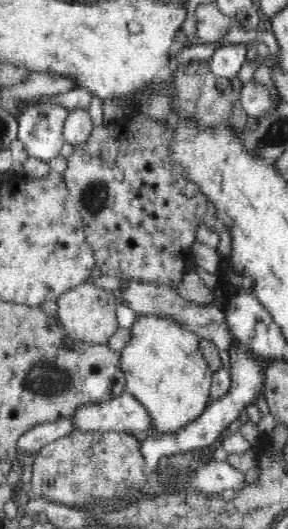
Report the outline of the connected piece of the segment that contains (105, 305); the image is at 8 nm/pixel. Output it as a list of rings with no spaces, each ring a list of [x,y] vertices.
[[[90,282],[81,283],[69,288],[69,290],[65,290],[57,298],[56,303],[57,314],[55,317],[70,341],[79,340],[95,344],[105,343],[118,329],[115,315],[116,296],[113,291],[103,290]]]

